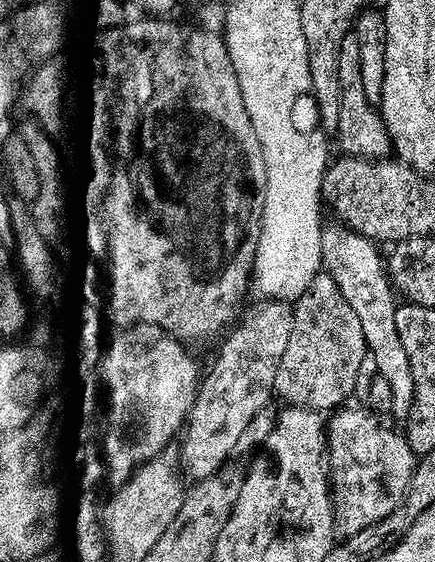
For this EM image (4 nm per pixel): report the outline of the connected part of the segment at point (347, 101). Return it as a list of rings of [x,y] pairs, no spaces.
[[[348,33],[342,40],[342,48],[338,52],[338,80],[342,84],[342,109],[338,115],[338,128],[334,138],[340,141],[345,155],[354,158],[371,158],[384,160],[393,153],[392,141],[379,109],[366,96],[362,88],[360,69],[362,60],[358,60],[358,40],[355,33]]]

